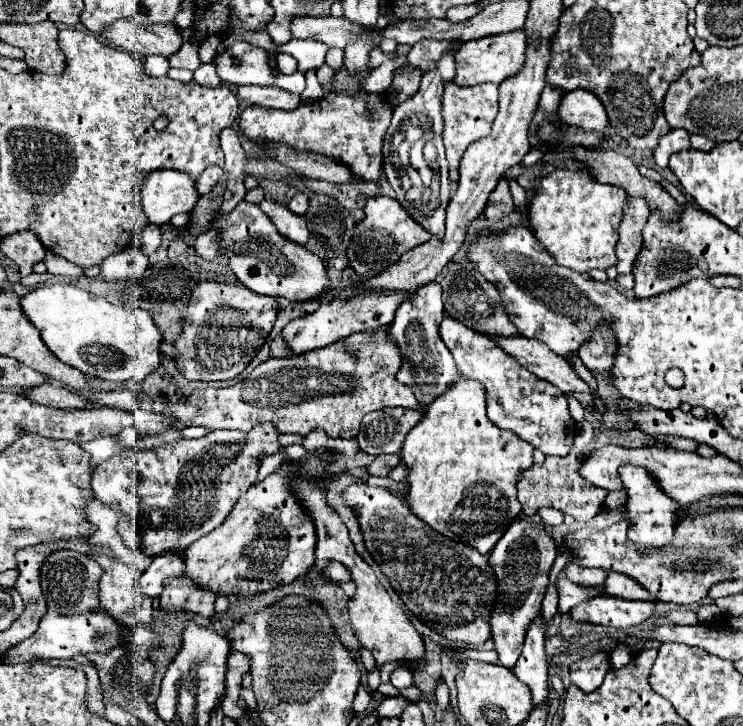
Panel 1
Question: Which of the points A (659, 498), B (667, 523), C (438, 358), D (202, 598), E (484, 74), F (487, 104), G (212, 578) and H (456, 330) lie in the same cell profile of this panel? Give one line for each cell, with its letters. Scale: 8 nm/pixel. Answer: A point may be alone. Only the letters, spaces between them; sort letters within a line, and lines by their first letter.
A B
C
D
E
F
G
H

